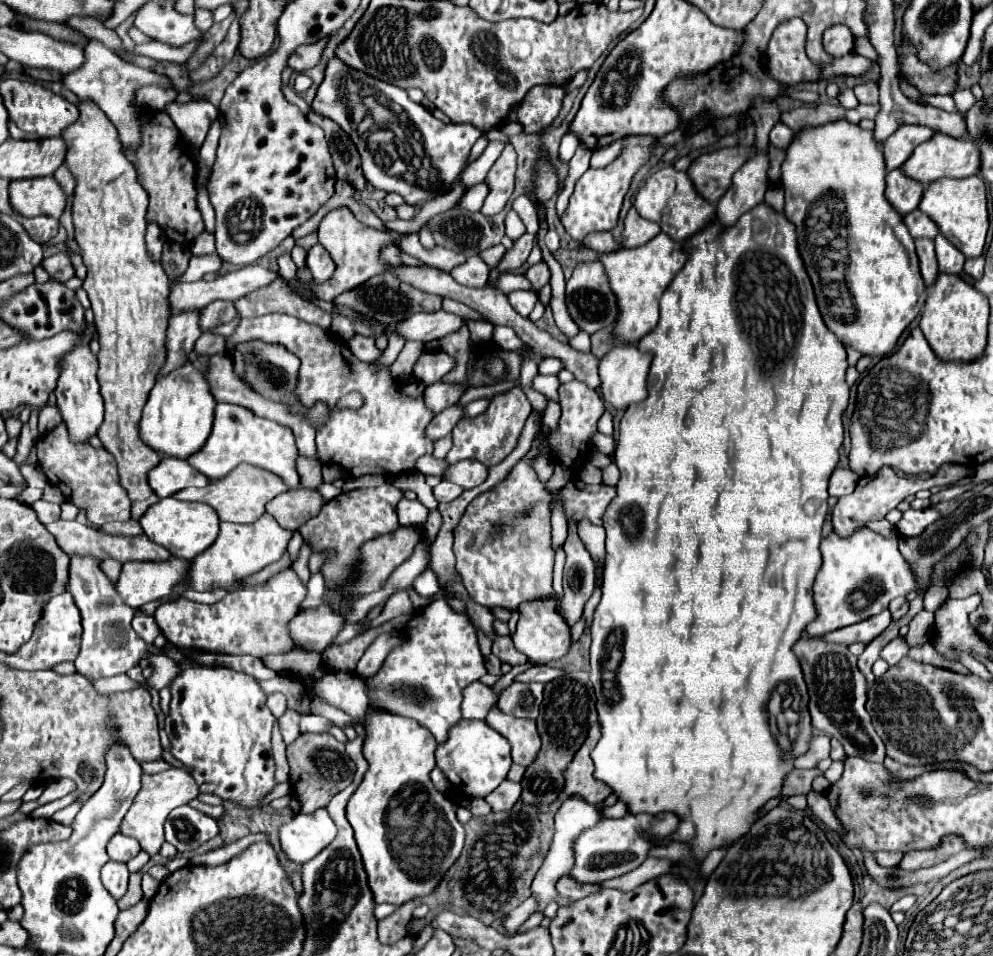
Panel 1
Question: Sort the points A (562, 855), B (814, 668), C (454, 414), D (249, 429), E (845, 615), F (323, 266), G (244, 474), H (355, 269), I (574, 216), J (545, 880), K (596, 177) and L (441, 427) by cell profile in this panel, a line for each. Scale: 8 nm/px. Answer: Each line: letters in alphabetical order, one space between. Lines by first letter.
A J
B
C L
D
E
F
G
H
I K

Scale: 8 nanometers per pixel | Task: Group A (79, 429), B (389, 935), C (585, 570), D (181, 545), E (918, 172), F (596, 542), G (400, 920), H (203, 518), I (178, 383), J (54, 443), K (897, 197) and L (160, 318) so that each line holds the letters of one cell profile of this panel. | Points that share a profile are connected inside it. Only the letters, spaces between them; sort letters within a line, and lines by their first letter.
A
B G
C
D H
E
F
I
J
K
L

